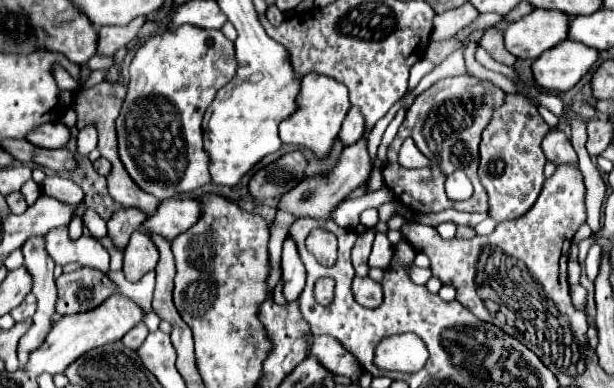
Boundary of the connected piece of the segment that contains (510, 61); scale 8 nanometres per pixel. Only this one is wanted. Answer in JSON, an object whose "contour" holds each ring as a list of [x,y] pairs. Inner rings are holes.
{"contour":[[[487,27],[485,31],[483,31],[483,37],[479,39],[479,45],[481,47],[485,47],[487,49],[487,53],[495,59],[495,61],[499,61],[499,63],[505,63],[505,65],[515,65],[515,57],[507,51],[507,47],[505,47],[505,43],[503,43],[503,31],[501,29],[497,29],[497,27]]]}

